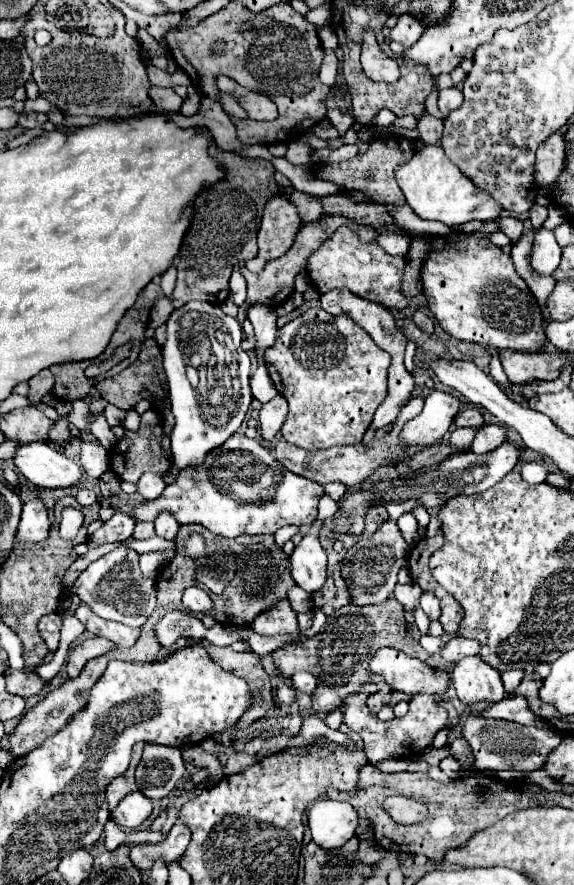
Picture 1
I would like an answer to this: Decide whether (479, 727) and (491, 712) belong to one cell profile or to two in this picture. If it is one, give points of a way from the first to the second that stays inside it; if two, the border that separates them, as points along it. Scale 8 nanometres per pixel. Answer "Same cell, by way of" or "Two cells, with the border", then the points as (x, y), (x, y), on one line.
Two cells, with the border (481, 716), (483, 718), (508, 720), (511, 722), (516, 722), (517, 724), (524, 724), (525, 726), (544, 727), (545, 725)

